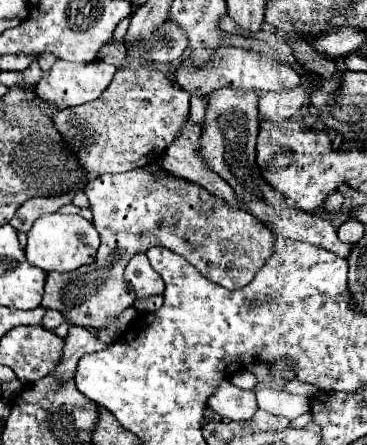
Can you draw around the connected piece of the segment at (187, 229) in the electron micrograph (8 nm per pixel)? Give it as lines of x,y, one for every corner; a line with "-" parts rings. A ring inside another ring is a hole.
136,167
126,173
104,173
84,187
94,215
92,225
100,233
100,247
90,265
76,271
48,273
42,309
60,311
68,323
104,329
134,303
134,295
124,283
124,269
136,253
150,247
168,247
186,257
202,275
226,289
242,289
258,269
272,257
276,239
250,213
236,209
224,199
212,195
202,185
172,173
152,173
148,167

